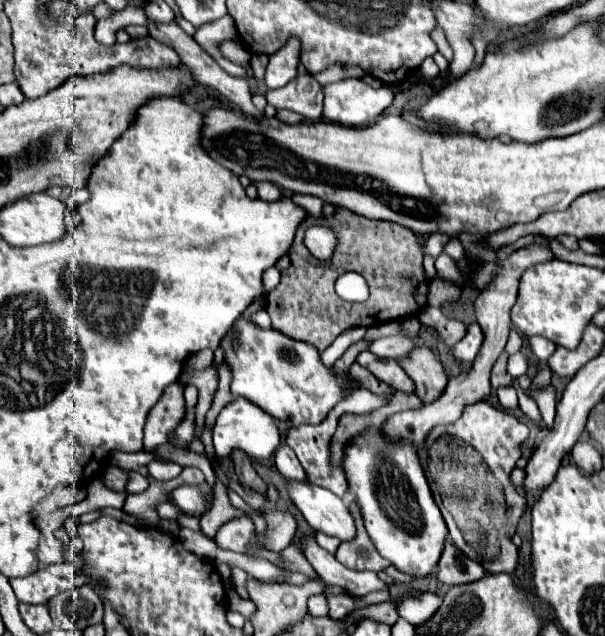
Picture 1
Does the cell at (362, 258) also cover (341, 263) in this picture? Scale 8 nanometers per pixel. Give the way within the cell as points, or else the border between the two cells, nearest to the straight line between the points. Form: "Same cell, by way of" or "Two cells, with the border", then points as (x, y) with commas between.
Same cell, by way of (353, 266)

